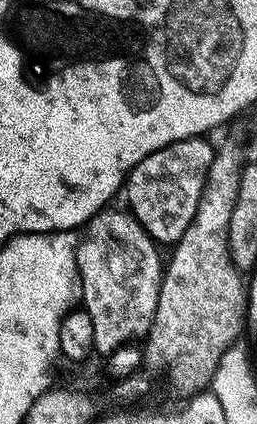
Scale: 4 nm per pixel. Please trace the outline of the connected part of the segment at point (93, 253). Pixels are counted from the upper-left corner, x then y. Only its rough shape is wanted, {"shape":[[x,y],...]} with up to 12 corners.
{"shape":[[130,211],[78,241],[95,352],[151,331],[165,267]]}

